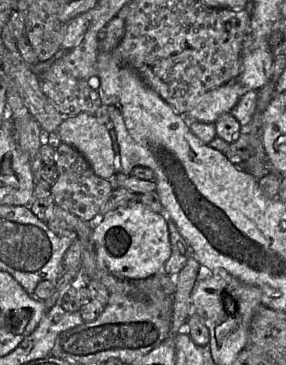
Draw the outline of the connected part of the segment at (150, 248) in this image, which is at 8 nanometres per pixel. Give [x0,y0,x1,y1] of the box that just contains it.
[92,201,172,279]

